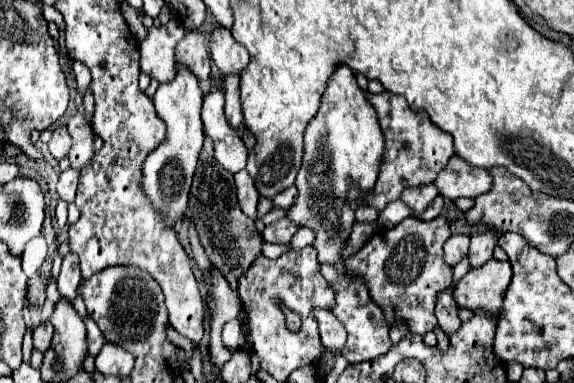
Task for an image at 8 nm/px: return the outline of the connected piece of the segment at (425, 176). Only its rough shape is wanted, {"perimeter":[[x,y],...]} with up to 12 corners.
{"perimeter":[[367,93],[385,133],[367,205],[433,183],[453,137],[405,97]]}

